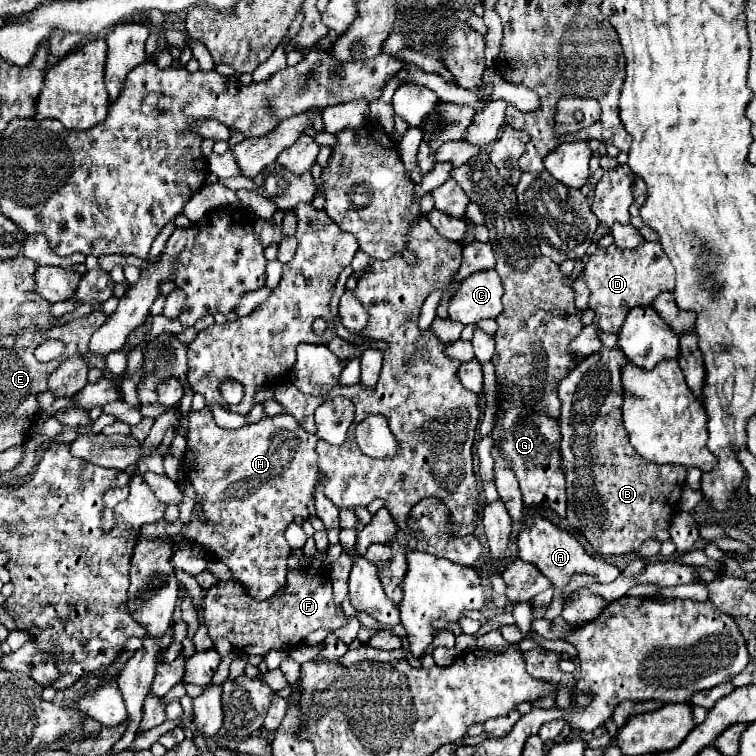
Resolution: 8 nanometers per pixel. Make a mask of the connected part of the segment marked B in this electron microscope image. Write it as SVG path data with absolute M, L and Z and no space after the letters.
M606 349L592 353L586 361L578 363L566 379L562 379L558 387L558 397L562 401L560 407L560 455L562 469L566 473L566 493L568 493L568 513L566 523L570 531L578 537L584 549L592 557L602 557L612 561L616 557L624 557L636 553L642 543L650 537L658 541L670 539L670 523L678 513L678 503L682 495L682 485L686 481L686 471L682 465L654 465L644 461L628 443L628 435L622 425L622 381L620 367L624 363L624 353L618 349Z

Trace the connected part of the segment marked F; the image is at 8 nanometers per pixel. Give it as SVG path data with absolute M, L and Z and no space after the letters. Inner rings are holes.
M288 569L286 587L280 595L268 601L248 599L244 587L236 581L220 581L204 591L202 609L196 609L198 619L208 627L210 639L228 639L232 647L244 655L266 655L270 649L292 649L300 645L308 633L324 627L338 629L348 623L342 605L334 603L332 581L328 575Z

